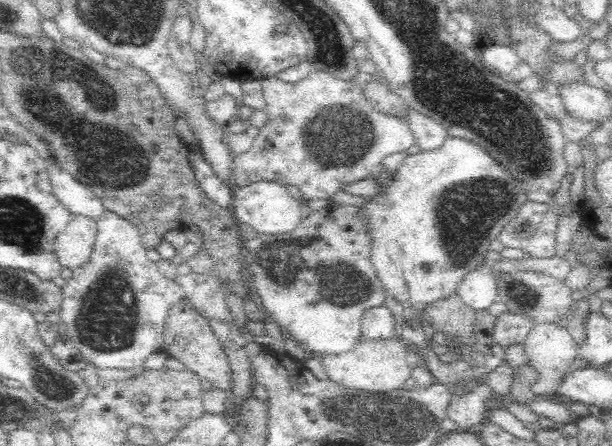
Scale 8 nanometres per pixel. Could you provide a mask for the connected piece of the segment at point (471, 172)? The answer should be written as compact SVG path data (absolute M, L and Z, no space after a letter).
M447 139L439 149L407 156L401 165L379 177L373 193L360 196L363 196L363 205L356 210L355 220L365 230L365 236L369 236L370 263L385 297L403 307L406 321L413 329L423 331L429 343L439 340L437 349L448 357L445 349L441 348L442 334L434 331L426 311L438 301L448 300L457 294L464 277L484 265L487 261L485 257L491 251L491 241L498 239L503 228L516 217L517 211L526 203L525 195L517 183L503 169L499 169L491 157L485 155L481 147L475 147L463 139Z

